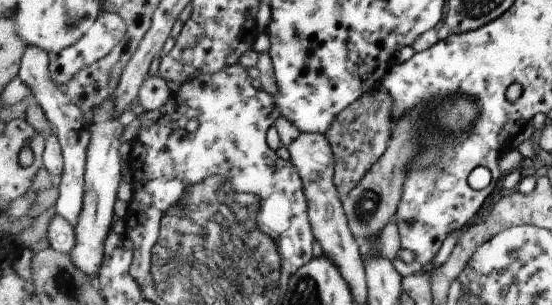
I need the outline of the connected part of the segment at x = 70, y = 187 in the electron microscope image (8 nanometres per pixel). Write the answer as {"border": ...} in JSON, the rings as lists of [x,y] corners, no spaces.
{"border":[[[34,46],[27,48],[25,56],[22,58],[19,78],[22,82],[26,82],[26,86],[32,88],[34,97],[42,106],[42,110],[45,110],[48,121],[53,128],[58,130],[58,140],[65,158],[65,172],[62,175],[59,197],[55,206],[57,214],[64,216],[66,221],[76,228],[80,222],[80,214],[84,210],[85,202],[86,152],[88,152],[88,144],[90,144],[88,124],[84,120],[82,110],[70,100],[63,88],[54,84],[54,78],[50,74],[49,54],[46,54],[42,48],[34,48]]]}

